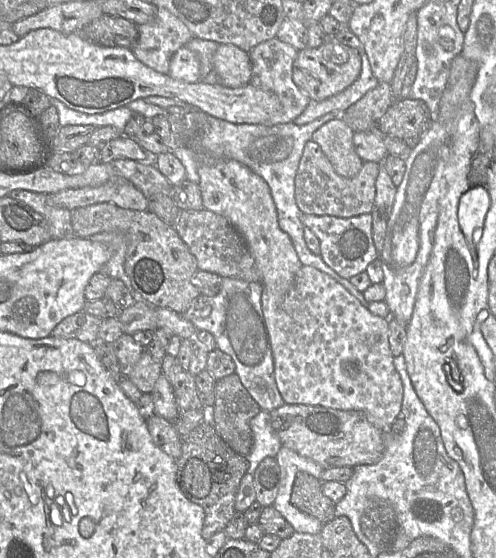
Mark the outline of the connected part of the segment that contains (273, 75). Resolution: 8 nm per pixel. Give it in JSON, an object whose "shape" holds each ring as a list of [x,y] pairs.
{"shape":[[[275,36],[270,40],[259,43],[248,52],[252,65],[250,84],[276,94],[280,100],[278,112],[267,123],[261,125],[273,126],[293,122],[310,102],[310,98],[297,87],[292,77],[293,62],[297,57],[298,51]]]}

